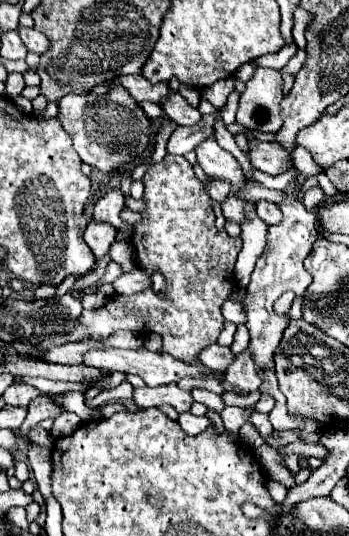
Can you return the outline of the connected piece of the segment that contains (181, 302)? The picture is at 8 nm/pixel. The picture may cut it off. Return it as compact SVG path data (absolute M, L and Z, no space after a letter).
M166 155L160 163L152 165L146 175L144 175L144 195L142 199L146 201L146 209L140 213L142 221L134 225L130 243L136 251L136 263L138 267L150 277L152 273L162 273L166 279L166 295L160 297L152 289L144 289L142 293L136 293L132 297L114 297L110 299L104 307L96 311L82 311L80 315L80 329L74 329L72 333L54 333L52 337L46 337L40 347L46 351L54 345L64 345L70 341L82 341L82 339L106 339L118 329L126 329L132 333L148 335L148 333L158 333L164 339L164 353L170 353L186 363L198 363L198 353L216 343L220 331L224 329L224 317L220 313L222 303L230 297L232 289L238 285L234 279L234 263L236 257L242 249L242 239L236 237L232 239L224 229L218 229L214 225L216 215L212 209L212 199L202 185L200 179L196 179L192 165L184 157L174 157Z

